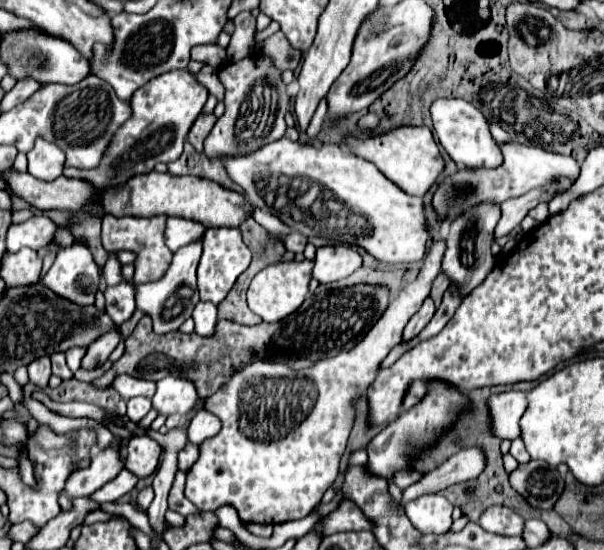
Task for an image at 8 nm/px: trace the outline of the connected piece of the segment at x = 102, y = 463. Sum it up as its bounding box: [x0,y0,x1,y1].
[65,447,123,499]

